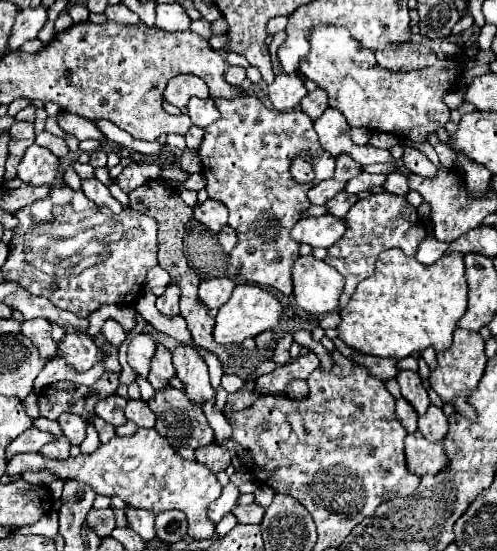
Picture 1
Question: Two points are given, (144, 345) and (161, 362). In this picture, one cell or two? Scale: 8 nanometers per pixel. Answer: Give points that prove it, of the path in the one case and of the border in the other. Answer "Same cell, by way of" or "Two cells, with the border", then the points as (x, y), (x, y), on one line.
Two cells, with the border (147, 377), (148, 371), (151, 367), (151, 358), (156, 350), (156, 343)

